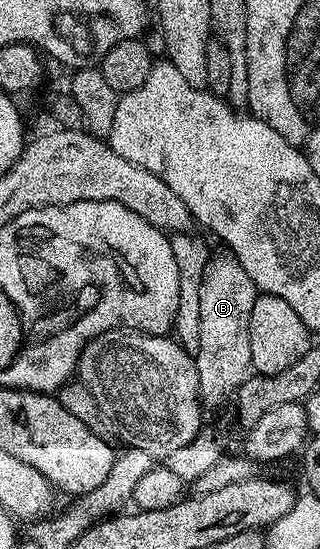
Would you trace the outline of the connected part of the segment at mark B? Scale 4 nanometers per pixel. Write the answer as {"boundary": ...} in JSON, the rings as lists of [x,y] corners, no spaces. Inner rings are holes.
{"boundary":[[[223,252],[220,258],[212,257],[205,268],[205,276],[201,280],[201,340],[195,353],[195,367],[197,368],[197,380],[199,381],[199,396],[204,407],[219,406],[227,397],[234,395],[238,391],[242,382],[252,373],[251,353],[249,352],[249,316],[253,316],[253,304],[257,297],[257,291],[253,280],[249,280],[249,272],[241,268],[241,264],[230,253]]]}

